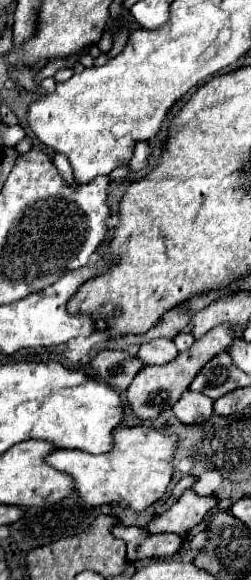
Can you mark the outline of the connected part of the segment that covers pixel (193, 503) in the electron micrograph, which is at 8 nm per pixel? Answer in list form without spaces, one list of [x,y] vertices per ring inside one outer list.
[[[185,490],[169,510],[155,516],[147,524],[147,532],[151,534],[173,532],[185,536],[215,508],[215,504],[217,504],[215,496],[199,496],[193,490]]]

